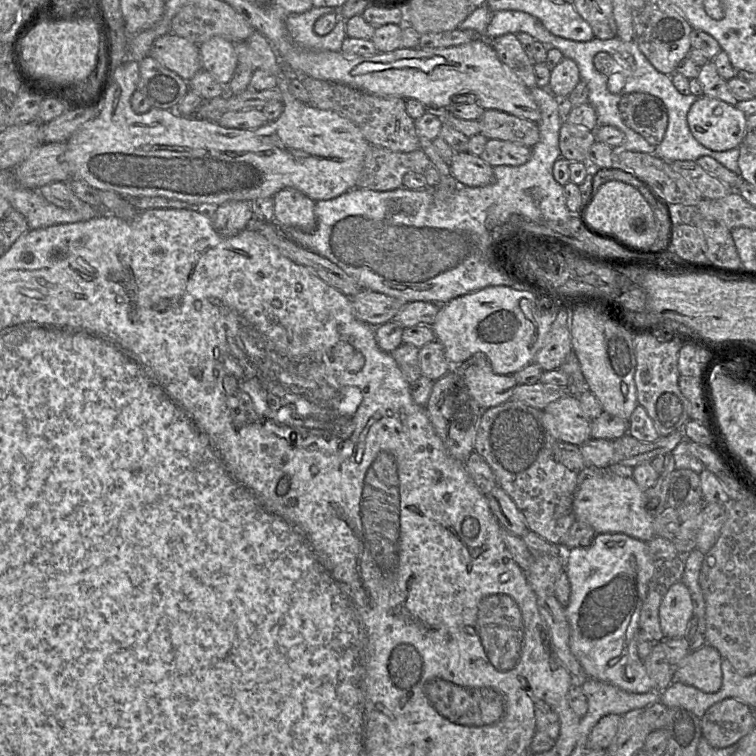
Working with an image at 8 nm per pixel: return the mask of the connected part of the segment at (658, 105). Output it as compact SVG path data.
M632 92L620 99L618 109L627 127L654 147L661 143L668 125L668 114L660 98L648 93Z

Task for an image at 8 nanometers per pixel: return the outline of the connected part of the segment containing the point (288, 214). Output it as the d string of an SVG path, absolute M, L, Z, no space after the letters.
M284 188L273 197L274 220L282 228L297 228L303 232L313 232L317 227L314 211L315 203L308 196L294 188Z

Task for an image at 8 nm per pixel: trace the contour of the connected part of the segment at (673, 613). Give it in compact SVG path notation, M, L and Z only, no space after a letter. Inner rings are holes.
M682 581L672 585L659 607L659 621L665 639L683 638L693 615L693 602Z

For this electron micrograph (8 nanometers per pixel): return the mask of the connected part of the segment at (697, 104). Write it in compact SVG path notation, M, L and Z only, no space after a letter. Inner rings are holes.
M703 94L692 103L687 123L694 138L713 151L739 147L747 131L747 115L735 105Z

